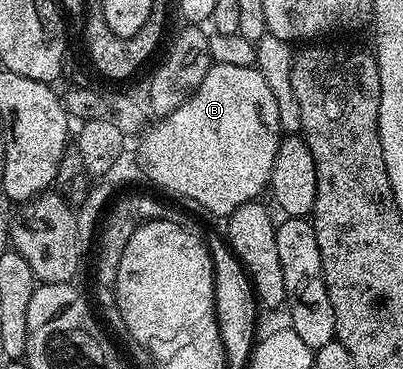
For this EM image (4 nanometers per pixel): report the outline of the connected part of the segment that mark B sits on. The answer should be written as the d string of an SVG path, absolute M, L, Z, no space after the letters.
M215 64L205 76L205 80L201 80L201 84L189 96L189 100L185 100L185 104L181 104L172 114L165 118L158 119L154 123L156 126L148 125L141 134L141 163L142 173L145 175L146 181L156 182L163 190L168 190L171 194L176 194L179 198L188 198L191 202L196 202L199 206L204 206L211 214L223 214L222 216L230 216L236 208L246 202L254 202L260 197L259 193L268 189L271 181L271 168L273 160L277 154L277 148L281 141L281 131L279 128L279 113L277 112L277 102L271 98L269 92L269 84L265 84L265 76L261 76L261 72L255 66L238 66L237 64Z

